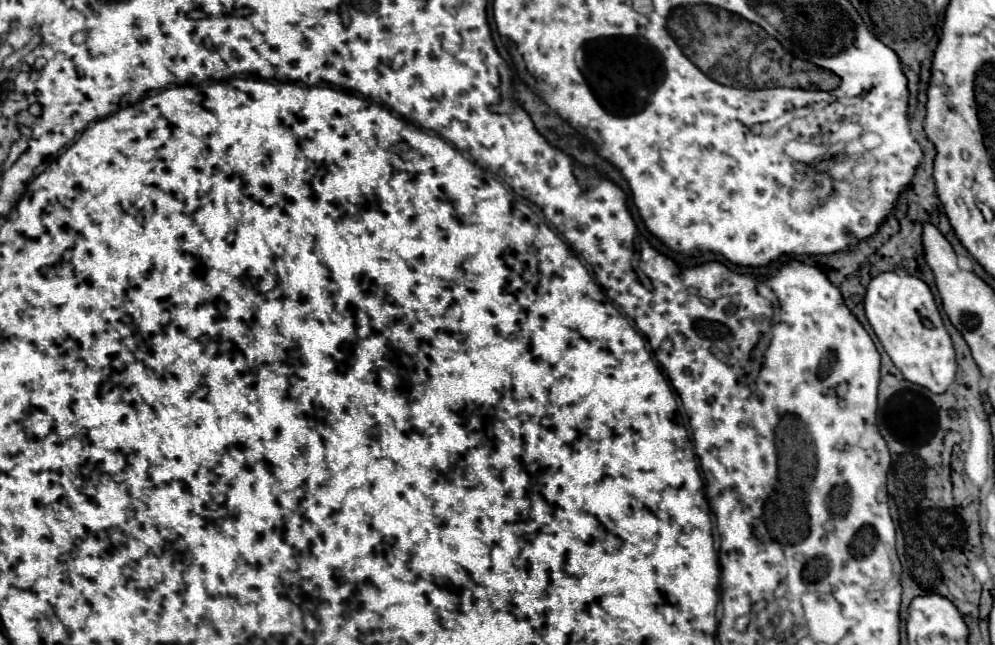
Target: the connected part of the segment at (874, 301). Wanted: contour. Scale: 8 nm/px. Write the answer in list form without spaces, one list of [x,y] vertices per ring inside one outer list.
[[[882,272],[866,288],[864,310],[880,344],[906,380],[934,394],[946,392],[956,376],[956,356],[930,288],[916,276]]]

